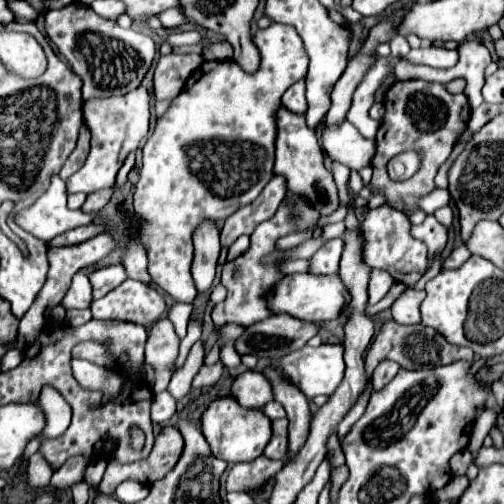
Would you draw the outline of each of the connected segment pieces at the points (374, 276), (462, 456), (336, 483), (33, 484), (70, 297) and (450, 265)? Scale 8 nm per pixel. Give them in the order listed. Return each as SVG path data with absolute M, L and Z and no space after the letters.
M373 269L371 273L371 281L369 281L369 303L377 303L383 299L383 295L389 291L393 283L393 277L385 271L377 271Z
M465 449L463 451L460 451L459 453L456 453L451 459L450 459L450 467L451 467L451 473L454 473L456 475L465 475L465 471L467 470L467 467L469 466L469 463L472 460L471 453L468 449Z
M343 465L343 467L339 467L339 469L335 469L333 471L333 489L331 489L331 499L335 499L337 497L337 489L341 487L341 483L347 479L347 467Z
M31 455L29 465L27 465L27 487L31 491L43 489L49 485L51 475L53 475L53 469L49 465L45 465L39 455Z
M75 273L73 275L73 283L69 287L69 291L65 293L63 307L75 307L75 309L87 309L91 305L91 285L85 273Z
M461 245L461 247L457 247L447 259L443 259L441 269L457 269L457 267L461 267L469 257L471 257L469 249L467 249L465 245Z

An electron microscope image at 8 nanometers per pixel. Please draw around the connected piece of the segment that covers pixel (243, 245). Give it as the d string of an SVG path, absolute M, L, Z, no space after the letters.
M243 235L239 237L233 245L228 249L228 255L226 262L232 261L236 259L237 257L241 256L244 254L250 246L250 237Z

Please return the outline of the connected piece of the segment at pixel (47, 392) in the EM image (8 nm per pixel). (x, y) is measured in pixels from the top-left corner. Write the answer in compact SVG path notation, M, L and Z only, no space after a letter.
M43 387L39 399L39 409L45 415L45 437L59 437L71 423L71 407L63 401L63 397L53 387Z

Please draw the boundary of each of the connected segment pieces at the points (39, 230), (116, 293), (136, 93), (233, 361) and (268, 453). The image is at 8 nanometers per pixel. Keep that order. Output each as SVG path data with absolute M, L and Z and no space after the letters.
M53 175L49 189L35 201L35 205L15 213L15 223L37 239L49 243L55 235L87 225L95 217L95 213L69 211L65 181L61 181L59 175Z
M127 279L91 305L95 319L121 319L143 327L151 327L151 323L163 317L165 311L165 297L155 287L135 279Z
M137 87L121 97L105 97L105 99L93 99L83 101L83 119L87 129L91 131L91 151L85 161L85 165L67 179L67 193L95 193L105 187L115 185L115 175L121 169L125 157L135 151L141 143L141 139L149 131L151 111L149 111L151 93L147 87Z
M229 341L229 343L225 343L225 345L223 345L223 349L221 349L220 352L220 360L223 362L225 367L229 367L229 369L239 367L241 364L239 353L237 353L237 351L233 351L233 349L235 349L235 347L233 347L233 341Z
M275 419L273 437L269 439L269 445L265 447L263 455L269 459L285 461L285 453L287 453L287 419Z

